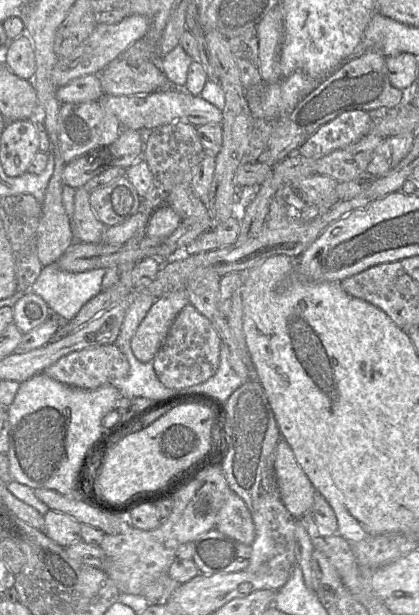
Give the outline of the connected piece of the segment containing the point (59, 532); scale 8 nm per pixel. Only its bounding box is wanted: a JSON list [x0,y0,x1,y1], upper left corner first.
[44,510,81,547]

